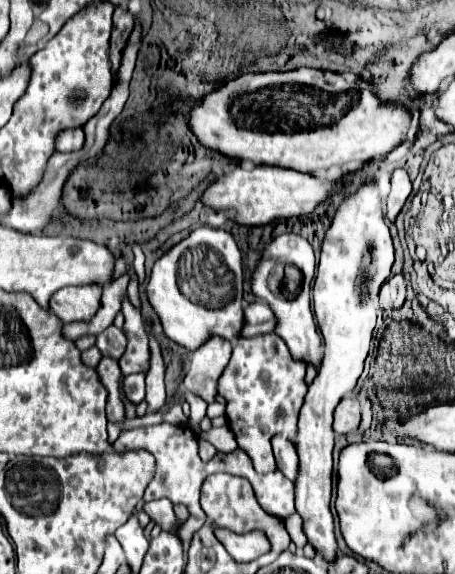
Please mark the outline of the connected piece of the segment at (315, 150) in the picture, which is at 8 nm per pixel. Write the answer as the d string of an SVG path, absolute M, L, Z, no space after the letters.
M308 67L240 75L206 93L200 103L188 111L188 129L204 147L232 159L248 159L256 165L286 167L302 173L384 157L406 141L406 121L410 121L410 115L402 105L380 103L366 87L358 87L352 77Z

